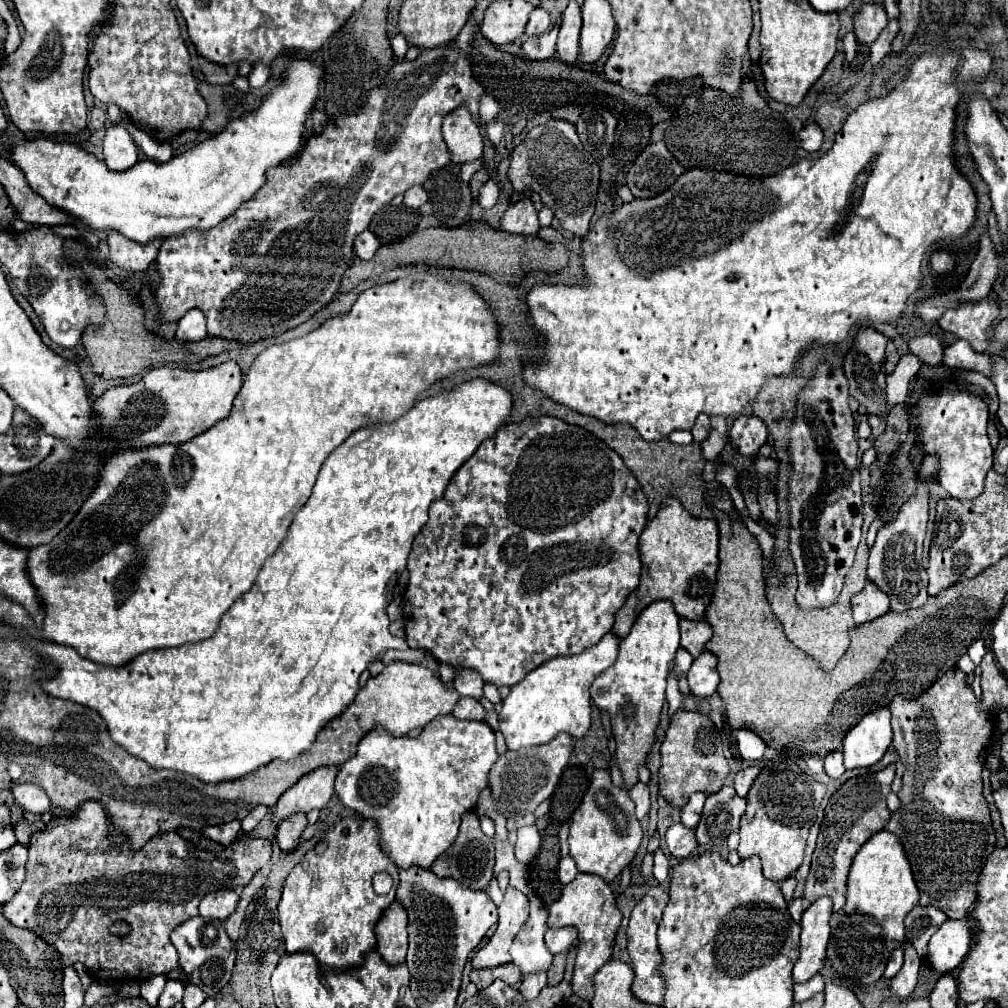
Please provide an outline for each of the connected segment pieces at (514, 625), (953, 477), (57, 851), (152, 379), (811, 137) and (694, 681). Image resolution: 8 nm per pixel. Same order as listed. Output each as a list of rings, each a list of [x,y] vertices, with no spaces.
[[[541,416],[537,420],[523,420],[519,424],[507,424],[503,430],[497,430],[493,438],[483,442],[477,448],[477,454],[465,462],[451,478],[445,494],[441,500],[435,500],[429,506],[429,520],[417,534],[407,570],[411,574],[409,586],[405,590],[405,636],[411,648],[421,648],[433,654],[435,660],[447,664],[455,672],[459,670],[475,670],[483,676],[483,682],[501,686],[513,686],[525,678],[529,670],[535,670],[539,664],[553,656],[571,656],[593,648],[611,628],[615,612],[623,606],[625,598],[637,588],[639,584],[639,552],[637,542],[647,524],[647,500],[623,464],[621,456],[611,450],[603,440],[595,438],[591,432],[571,426],[559,418]]]
[[[963,382],[945,384],[935,396],[921,398],[917,408],[911,412],[913,426],[919,442],[927,454],[939,454],[941,470],[939,484],[959,500],[973,500],[983,492],[983,480],[987,470],[993,466],[993,448],[987,436],[989,410],[983,398],[971,396]]]
[[[85,802],[75,814],[71,814],[69,818],[55,818],[51,820],[51,824],[43,830],[43,832],[35,832],[29,840],[29,862],[27,862],[27,878],[23,882],[23,886],[19,888],[19,892],[3,906],[3,912],[7,916],[9,922],[13,922],[15,926],[25,926],[25,928],[31,928],[35,930],[45,942],[53,944],[61,956],[63,956],[63,964],[65,966],[73,966],[75,962],[83,962],[89,972],[97,978],[97,980],[107,980],[107,978],[113,978],[117,982],[123,982],[123,980],[129,980],[129,978],[139,978],[139,976],[151,976],[151,974],[165,974],[165,972],[171,972],[173,968],[177,968],[179,964],[179,958],[177,958],[177,950],[173,948],[171,940],[169,940],[169,934],[173,928],[177,928],[181,922],[197,916],[197,906],[201,902],[201,898],[211,892],[211,890],[217,890],[219,884],[223,886],[247,886],[249,880],[253,880],[253,876],[271,860],[271,842],[269,840],[263,840],[263,838],[251,838],[251,840],[237,840],[233,842],[231,846],[227,846],[223,852],[219,854],[213,854],[213,852],[201,852],[197,848],[193,848],[189,842],[185,842],[181,836],[177,836],[175,832],[159,832],[159,854],[155,854],[153,850],[153,844],[149,842],[143,850],[129,850],[125,848],[123,844],[111,844],[107,840],[107,834],[109,834],[109,820],[107,820],[107,814],[103,810],[103,806],[99,802]]]
[[[229,360],[207,370],[151,368],[139,382],[109,388],[95,404],[101,416],[101,430],[111,440],[119,438],[129,446],[181,444],[213,428],[231,412],[231,404],[241,390],[243,372]]]
[[[809,124],[805,126],[801,132],[799,132],[799,140],[801,140],[801,146],[807,150],[807,152],[815,152],[821,148],[821,142],[823,142],[823,132],[817,124]]]
[[[703,652],[699,658],[693,660],[693,666],[687,672],[689,688],[695,696],[713,696],[719,686],[719,672],[717,672],[717,658],[711,652]]]

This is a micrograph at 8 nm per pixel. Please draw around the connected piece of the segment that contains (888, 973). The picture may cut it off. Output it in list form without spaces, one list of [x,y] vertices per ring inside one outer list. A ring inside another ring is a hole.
[[[903,946],[901,948],[897,948],[897,950],[893,950],[893,954],[891,954],[891,960],[889,960],[889,964],[887,964],[887,968],[885,968],[885,978],[887,980],[891,980],[899,970],[901,970],[901,966],[903,966]]]

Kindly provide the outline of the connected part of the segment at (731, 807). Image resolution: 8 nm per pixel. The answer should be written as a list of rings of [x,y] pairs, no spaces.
[[[723,786],[717,794],[709,796],[707,802],[705,802],[705,808],[703,808],[703,814],[701,814],[701,820],[699,820],[699,826],[697,826],[697,840],[699,844],[705,848],[705,850],[715,850],[719,848],[723,842],[727,842],[729,834],[739,830],[739,820],[741,816],[745,814],[745,808],[747,808],[747,800],[737,796],[735,788],[733,786]]]

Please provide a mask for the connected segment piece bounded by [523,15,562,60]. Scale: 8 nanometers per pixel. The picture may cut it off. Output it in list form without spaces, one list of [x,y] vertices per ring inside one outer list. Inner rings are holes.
[[[562,15],[557,18],[555,26],[551,32],[545,32],[541,36],[533,36],[527,42],[523,42],[523,50],[525,50],[525,60],[549,60],[549,58],[557,58],[557,50],[555,50],[555,42],[557,42],[559,24],[562,22]]]

